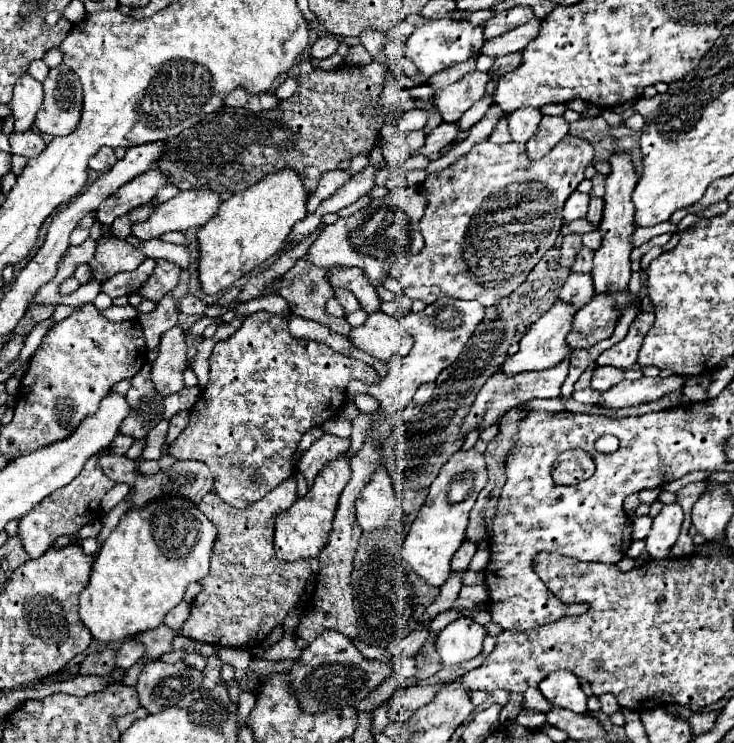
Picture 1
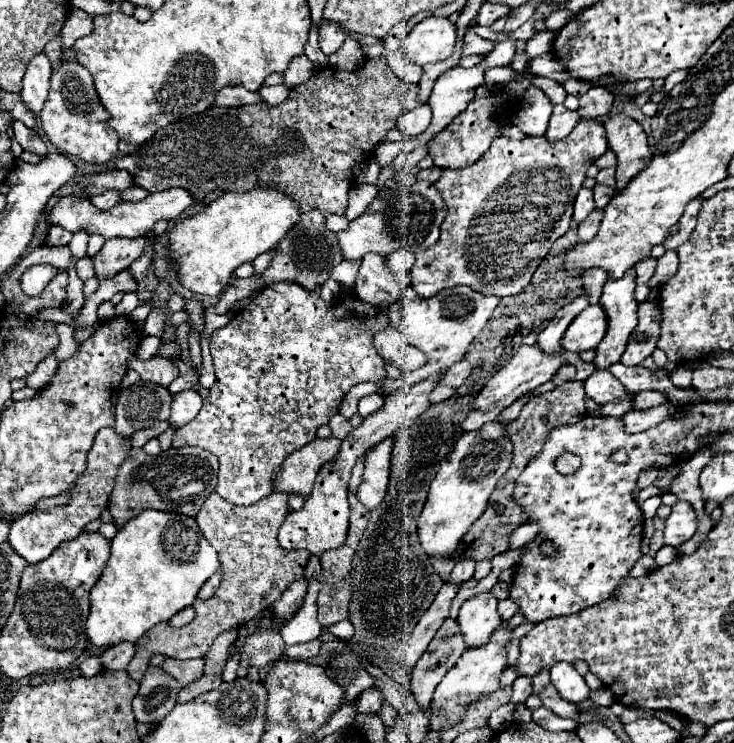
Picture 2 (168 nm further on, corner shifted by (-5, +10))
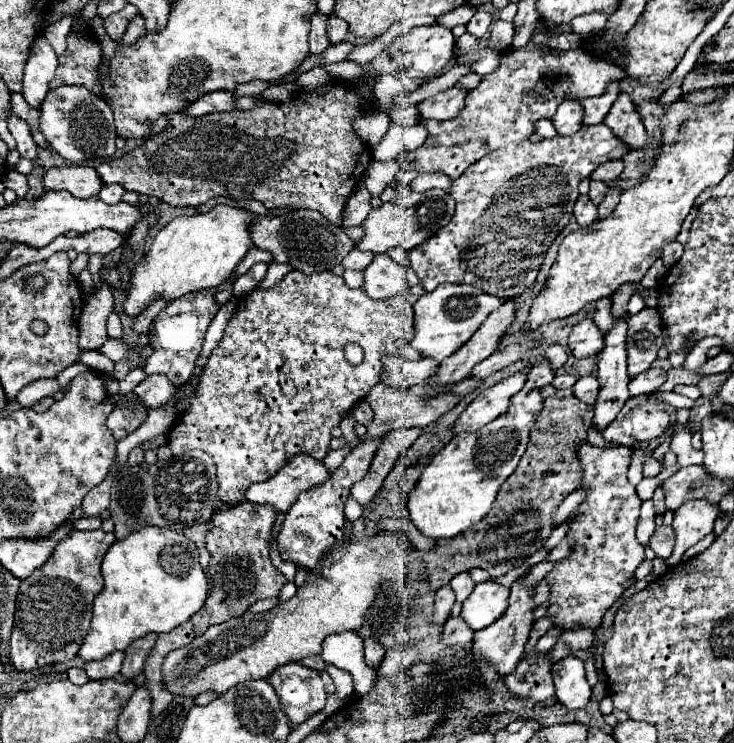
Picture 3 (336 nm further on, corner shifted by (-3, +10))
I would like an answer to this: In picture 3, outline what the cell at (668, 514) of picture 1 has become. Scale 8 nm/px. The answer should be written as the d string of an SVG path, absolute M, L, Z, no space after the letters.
M688 500L674 512L672 528L676 532L676 546L672 556L666 560L668 566L676 566L690 546L694 546L708 532L712 532L716 516L718 506L706 504L704 500Z

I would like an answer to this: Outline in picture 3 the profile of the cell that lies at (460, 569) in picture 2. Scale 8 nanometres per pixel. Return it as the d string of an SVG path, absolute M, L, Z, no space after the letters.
M460 572L458 576L454 576L454 578L450 580L450 588L454 590L456 600L458 600L458 602L464 602L464 600L470 596L470 592L474 590L474 582L472 582L472 578L470 578L468 572Z

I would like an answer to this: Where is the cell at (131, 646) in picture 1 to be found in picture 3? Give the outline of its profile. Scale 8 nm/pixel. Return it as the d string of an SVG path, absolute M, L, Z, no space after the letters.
M112 652L110 656L106 656L102 660L86 662L84 664L84 670L86 670L88 678L94 678L94 680L110 678L110 676L116 676L120 672L122 660L124 660L124 652Z

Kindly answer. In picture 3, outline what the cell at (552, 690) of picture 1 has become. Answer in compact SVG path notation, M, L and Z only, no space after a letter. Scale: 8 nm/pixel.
M566 656L552 666L556 698L570 710L582 708L590 700L590 686L584 676L584 662L576 656Z

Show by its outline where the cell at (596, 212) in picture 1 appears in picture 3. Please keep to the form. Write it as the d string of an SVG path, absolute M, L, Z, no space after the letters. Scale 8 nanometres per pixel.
M596 180L590 182L590 192L588 192L588 196L590 196L590 200L592 200L596 206L604 200L606 192L608 192L608 184L606 184L606 182L596 182Z

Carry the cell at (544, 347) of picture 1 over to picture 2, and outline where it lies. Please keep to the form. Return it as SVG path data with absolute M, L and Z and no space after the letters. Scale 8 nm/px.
M522 346L514 356L512 360L502 368L498 370L484 386L482 390L478 392L478 396L474 398L472 406L470 406L470 412L462 424L464 430L478 430L482 428L486 422L494 420L504 408L508 408L516 398L520 398L522 394L538 388L540 384L548 382L560 368L560 362L562 362L562 354L558 356L552 356L552 354L544 354L538 346Z

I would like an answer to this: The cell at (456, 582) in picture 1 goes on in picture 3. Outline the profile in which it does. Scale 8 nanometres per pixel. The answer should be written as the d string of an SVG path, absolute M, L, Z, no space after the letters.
M442 586L440 590L436 590L434 612L432 612L432 626L434 628L440 628L448 620L452 604L454 604L454 592L450 586Z

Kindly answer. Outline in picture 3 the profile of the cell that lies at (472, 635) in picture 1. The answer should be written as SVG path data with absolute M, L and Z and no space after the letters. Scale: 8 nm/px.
M492 580L476 584L474 592L462 604L462 612L460 612L462 620L472 630L482 630L490 626L506 610L508 594L510 594L508 588L498 586Z

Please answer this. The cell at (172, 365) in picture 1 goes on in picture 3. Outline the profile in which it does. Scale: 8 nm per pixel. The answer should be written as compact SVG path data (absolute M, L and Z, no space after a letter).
M152 374L152 376L146 376L134 388L134 392L148 408L158 408L162 402L168 402L174 396L176 388L170 384L170 380L164 374Z

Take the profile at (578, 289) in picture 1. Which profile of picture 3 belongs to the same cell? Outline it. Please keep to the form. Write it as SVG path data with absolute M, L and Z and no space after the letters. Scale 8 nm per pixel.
M550 360L534 364L522 392L514 394L508 412L486 424L476 432L462 432L454 436L426 466L416 488L410 494L410 516L414 526L428 538L452 538L470 526L478 524L492 508L500 484L516 470L534 418L542 410L542 396L538 390L554 380Z

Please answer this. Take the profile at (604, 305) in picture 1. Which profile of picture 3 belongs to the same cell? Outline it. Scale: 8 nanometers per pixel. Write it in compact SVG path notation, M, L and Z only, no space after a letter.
M586 318L574 324L568 336L568 348L576 358L590 358L602 350L602 332L594 320Z

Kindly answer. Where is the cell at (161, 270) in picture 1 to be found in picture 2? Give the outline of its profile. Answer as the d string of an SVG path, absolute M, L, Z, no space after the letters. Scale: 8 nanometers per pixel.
M156 308L150 312L148 320L144 322L144 330L150 334L150 336L162 336L162 330L166 326L166 308Z

